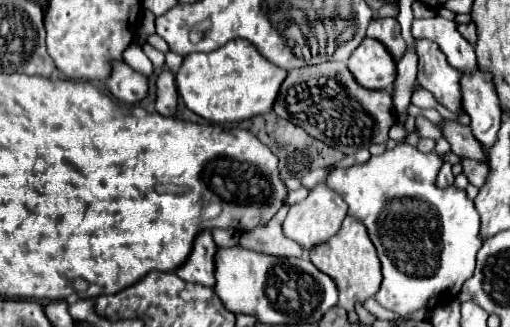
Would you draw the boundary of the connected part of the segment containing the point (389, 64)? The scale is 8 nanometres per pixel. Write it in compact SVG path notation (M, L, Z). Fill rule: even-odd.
M369 37L351 53L347 67L355 81L365 89L389 89L397 77L393 57L379 41Z

